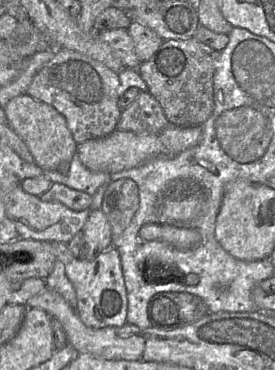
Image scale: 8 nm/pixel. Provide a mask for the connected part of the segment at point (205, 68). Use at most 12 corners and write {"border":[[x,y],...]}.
{"border":[[164,40],[138,67],[171,126],[211,116],[219,52]]}

